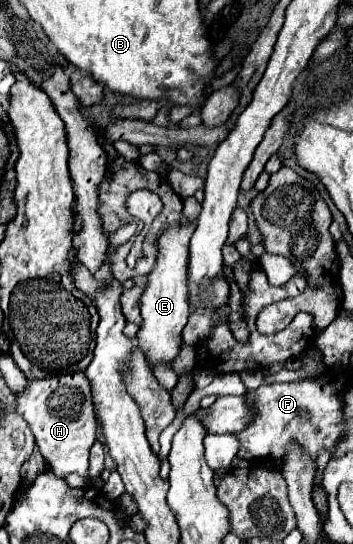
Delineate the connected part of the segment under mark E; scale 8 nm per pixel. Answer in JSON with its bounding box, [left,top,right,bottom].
[136,221,196,367]

